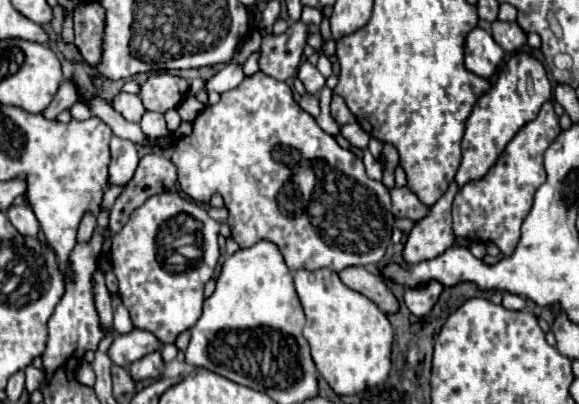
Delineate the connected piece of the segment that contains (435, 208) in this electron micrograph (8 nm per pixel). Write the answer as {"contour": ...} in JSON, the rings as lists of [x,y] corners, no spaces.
{"contour":[[[456,181],[450,183],[448,191],[432,205],[430,213],[420,219],[414,229],[408,233],[406,245],[402,249],[402,257],[408,265],[432,259],[440,253],[444,253],[452,243],[454,243],[454,233],[452,233],[452,199],[458,191]]]}

